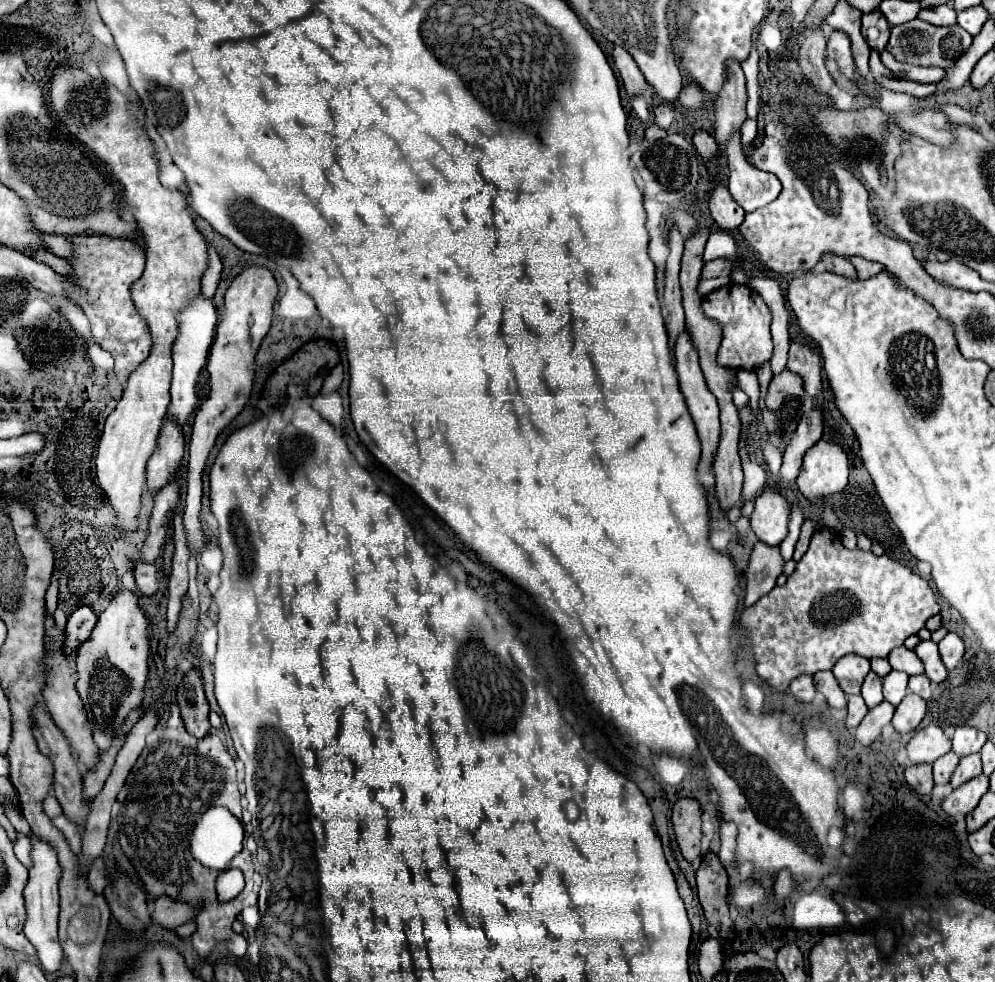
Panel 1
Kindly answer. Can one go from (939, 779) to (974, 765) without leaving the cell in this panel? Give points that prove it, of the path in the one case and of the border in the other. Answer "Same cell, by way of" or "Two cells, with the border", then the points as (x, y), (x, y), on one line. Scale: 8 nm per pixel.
Two cells, with the border (949, 785), (950, 779), (952, 778), (952, 775), (954, 774), (954, 771), (956, 770), (958, 763), (960, 762), (960, 758)

